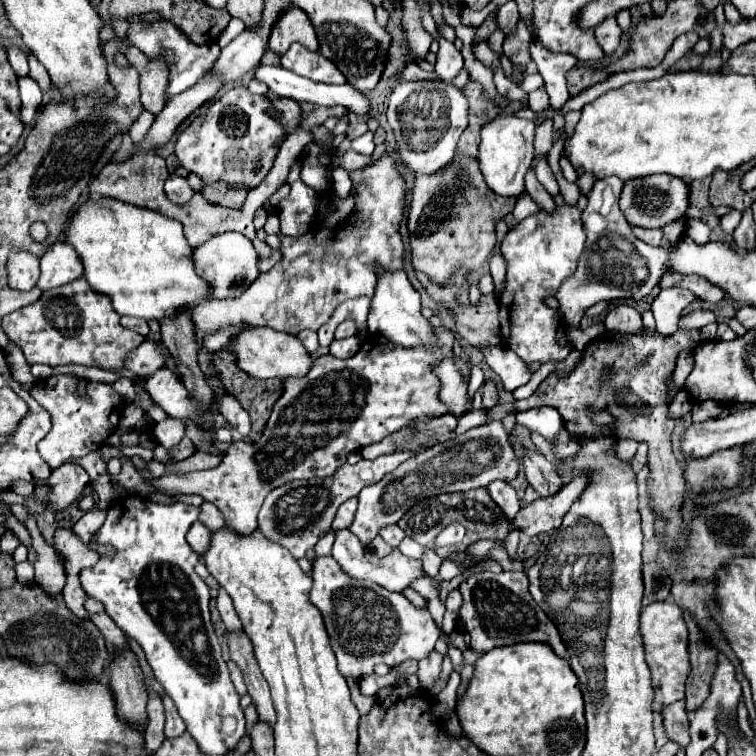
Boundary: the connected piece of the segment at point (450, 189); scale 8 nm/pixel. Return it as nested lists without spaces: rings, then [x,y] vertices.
[[[455,158],[441,174],[417,176],[407,216],[413,268],[439,284],[451,280],[455,266],[465,266],[469,272],[481,268],[495,246],[495,222],[505,218],[516,201],[489,190],[475,158]]]

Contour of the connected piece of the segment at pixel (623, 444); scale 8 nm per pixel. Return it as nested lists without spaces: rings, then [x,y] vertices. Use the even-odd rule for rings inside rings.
[[[619,440],[617,442],[617,456],[621,460],[631,460],[635,456],[635,450],[637,450],[637,440]]]

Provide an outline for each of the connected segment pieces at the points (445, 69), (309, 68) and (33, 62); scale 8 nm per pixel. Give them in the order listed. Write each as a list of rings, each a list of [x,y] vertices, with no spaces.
[[[439,38],[439,52],[437,52],[437,64],[435,64],[435,72],[439,74],[439,78],[449,82],[459,74],[461,68],[463,68],[461,52],[455,48],[453,42]]]
[[[293,44],[283,56],[281,56],[281,66],[305,76],[315,82],[325,82],[325,84],[345,84],[345,76],[337,70],[333,62],[329,62],[323,54],[311,52],[301,44]]]
[[[29,54],[29,76],[39,84],[39,88],[43,92],[47,92],[51,88],[51,80],[49,80],[49,74],[45,70],[45,66],[41,66],[41,62],[37,62],[37,58],[33,54]]]

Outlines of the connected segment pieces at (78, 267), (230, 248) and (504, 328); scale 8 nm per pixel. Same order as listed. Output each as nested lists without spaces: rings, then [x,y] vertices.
[[[57,242],[41,258],[41,278],[37,286],[41,290],[51,290],[67,282],[73,282],[81,276],[83,276],[83,262],[77,256],[75,248],[67,246],[67,242]]]
[[[225,232],[217,238],[211,238],[209,242],[201,244],[193,252],[195,270],[201,274],[207,282],[213,284],[213,298],[237,298],[241,296],[259,276],[259,256],[251,244],[249,238],[237,232]]]
[[[557,206],[553,212],[537,212],[517,222],[501,242],[501,252],[507,260],[507,288],[499,296],[501,334],[523,362],[561,362],[573,350],[573,340],[567,336],[557,310],[543,304],[545,296],[553,296],[563,278],[569,278],[577,268],[577,258],[585,246],[585,230],[581,210],[577,206]]]

